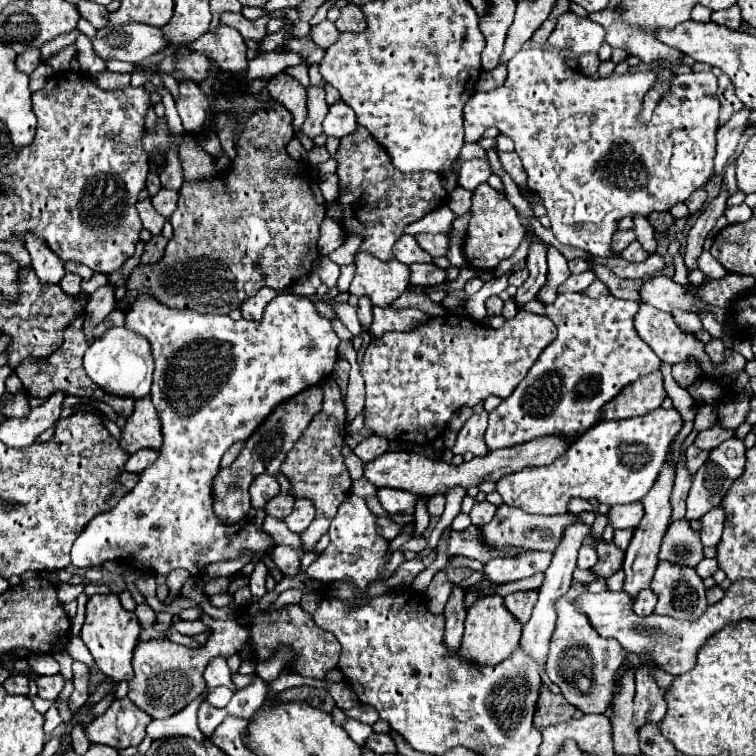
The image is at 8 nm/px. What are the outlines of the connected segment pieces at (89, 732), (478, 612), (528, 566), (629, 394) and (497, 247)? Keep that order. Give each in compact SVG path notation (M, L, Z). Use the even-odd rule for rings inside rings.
M128 697L116 699L110 709L84 727L84 733L94 745L110 745L114 749L136 747L146 737L150 715L138 709Z
M498 595L474 601L474 605L468 609L464 627L466 629L464 629L464 637L462 637L460 655L478 665L496 665L496 663L504 661L506 657L510 657L510 653L518 647L520 633L522 633L522 625L504 607L504 599Z
M528 551L518 557L502 557L492 559L484 565L484 579L488 583L510 583L516 579L530 577L534 573L544 573L546 565L550 565L552 553L544 551Z
M654 371L646 377L640 377L636 383L626 385L614 401L606 403L604 421L606 419L626 419L626 417L640 417L646 415L662 405L666 397L662 373Z
M482 183L474 191L470 213L472 213L472 217L470 217L466 241L464 241L466 261L468 261L468 265L472 265L478 271L492 271L500 265L500 261L510 259L514 255L514 251L520 247L520 243L526 235L526 229L520 223L518 213L510 205L510 201L502 193L494 191L488 183Z

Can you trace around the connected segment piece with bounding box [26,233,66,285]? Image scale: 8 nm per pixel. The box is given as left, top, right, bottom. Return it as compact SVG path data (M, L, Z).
M26 233L26 249L32 257L32 269L36 271L40 283L58 285L66 275L62 261L58 261L58 257L54 257L54 253L50 253L50 249L46 249L46 245L42 245L34 233Z

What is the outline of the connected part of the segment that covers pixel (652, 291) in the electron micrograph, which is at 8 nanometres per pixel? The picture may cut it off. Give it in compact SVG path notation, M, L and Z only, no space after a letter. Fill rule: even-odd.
M664 275L644 279L638 289L638 295L642 303L648 303L660 311L674 311L674 309L694 311L696 307L706 309L706 305L694 299L694 295L686 287L676 285L672 279Z

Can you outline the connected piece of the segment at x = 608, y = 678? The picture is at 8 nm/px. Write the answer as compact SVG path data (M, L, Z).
M574 581L570 587L570 593L566 593L566 597L558 601L556 605L558 621L556 621L556 631L550 643L546 673L562 689L562 695L566 697L566 701L572 703L576 709L580 709L582 713L604 715L610 711L610 703L614 699L614 689L616 689L616 671L624 663L626 651L622 649L618 641L598 637L588 617L582 617L582 613L574 609L570 599L584 591L586 591L586 585Z

